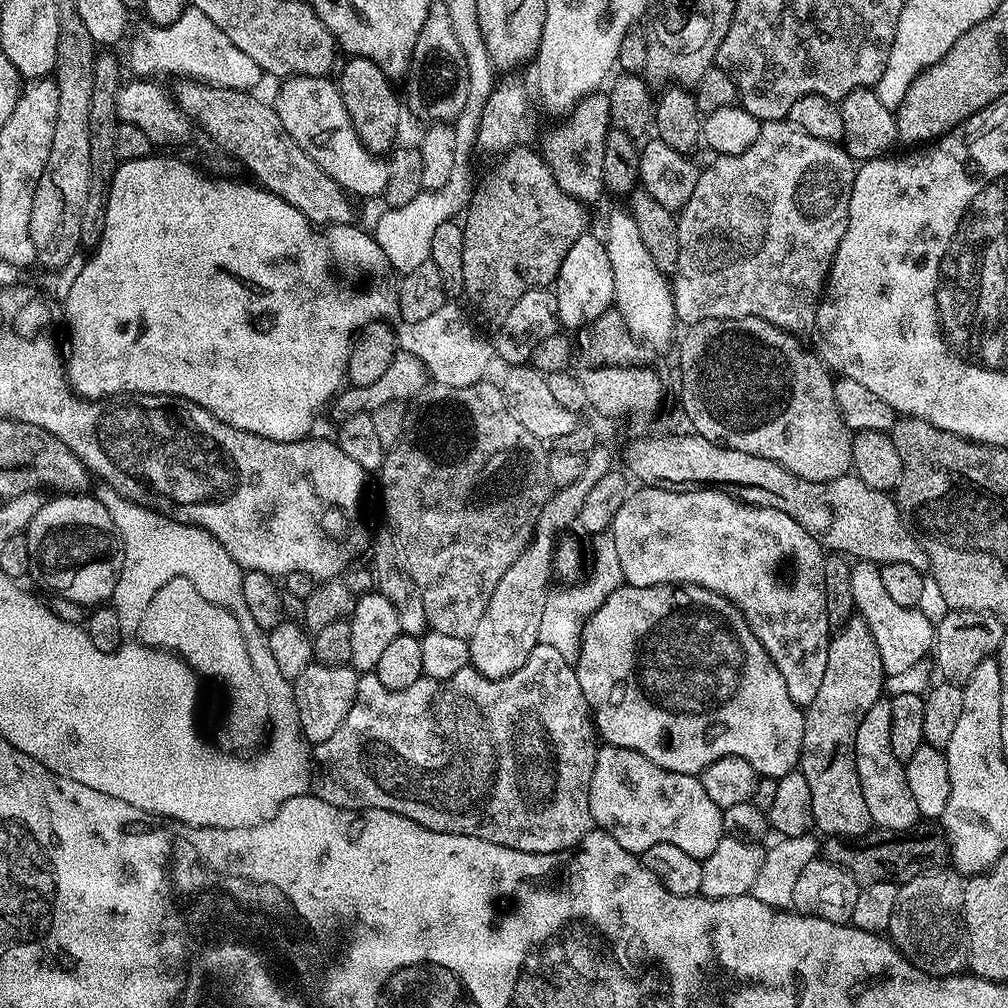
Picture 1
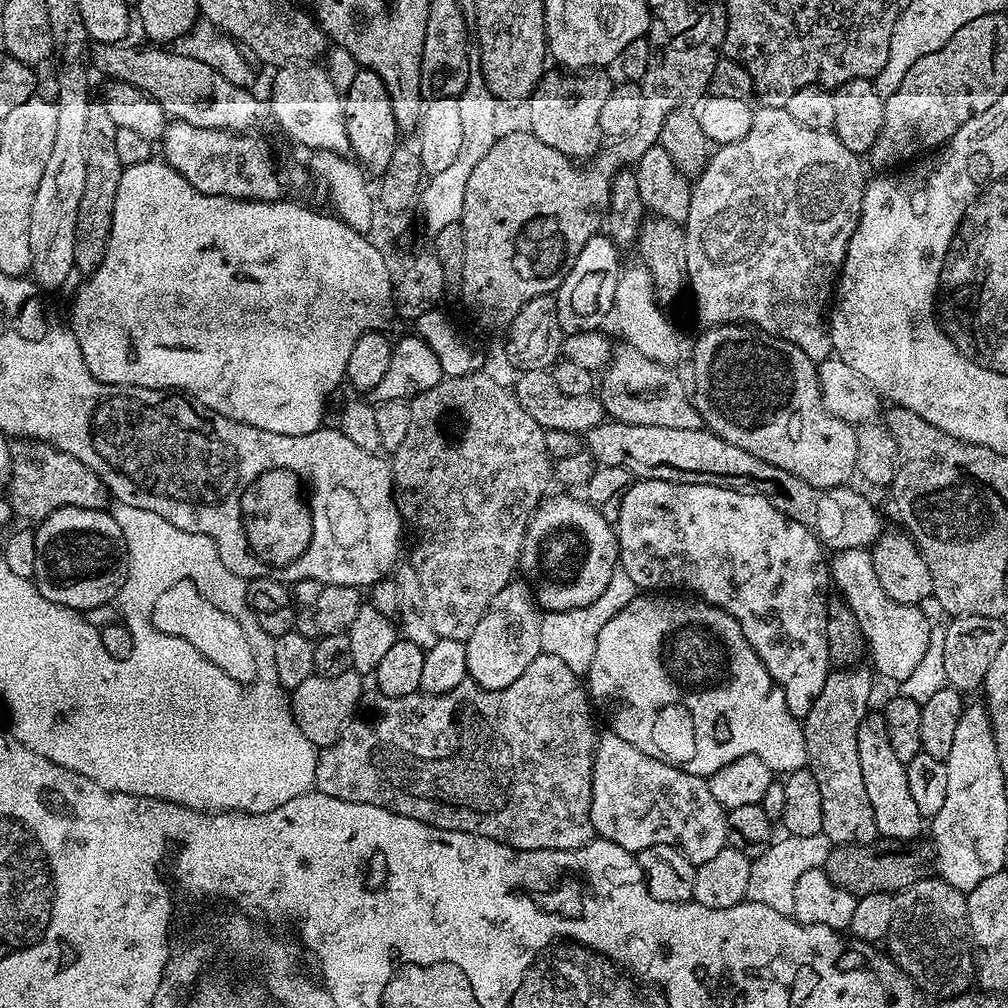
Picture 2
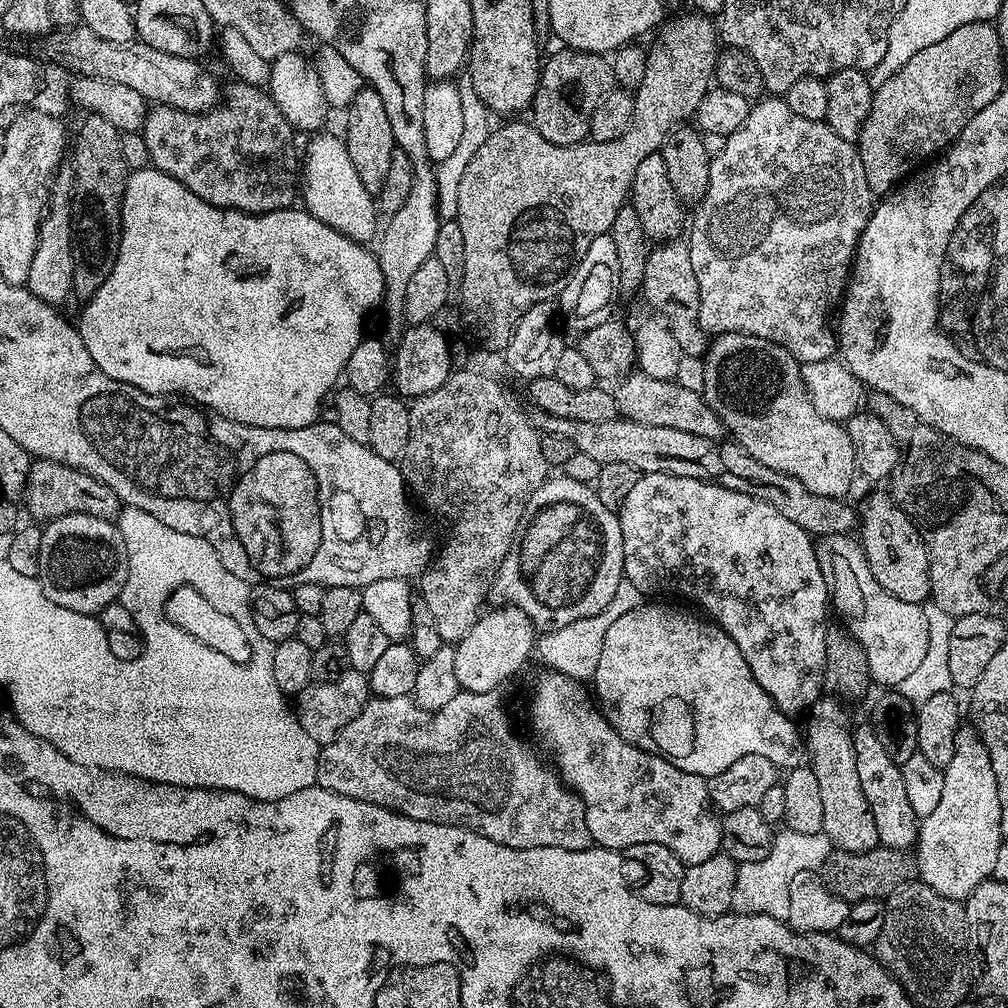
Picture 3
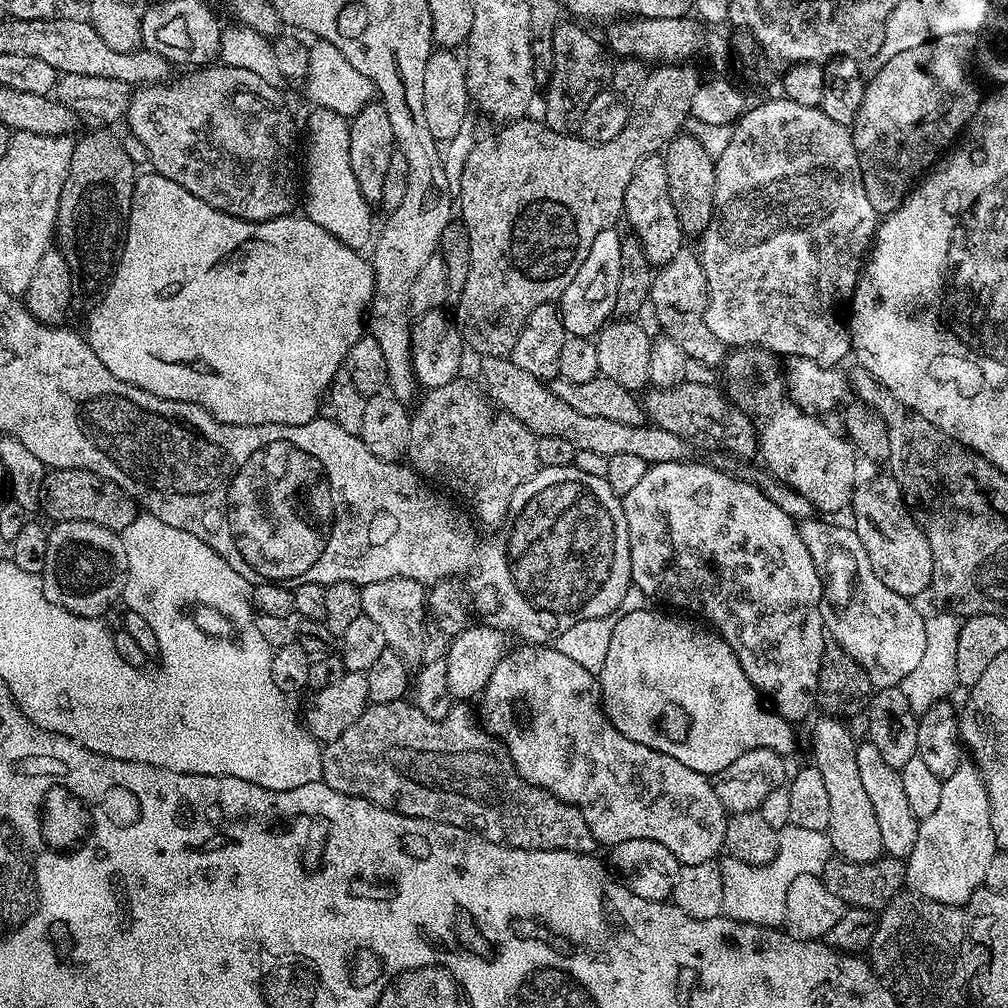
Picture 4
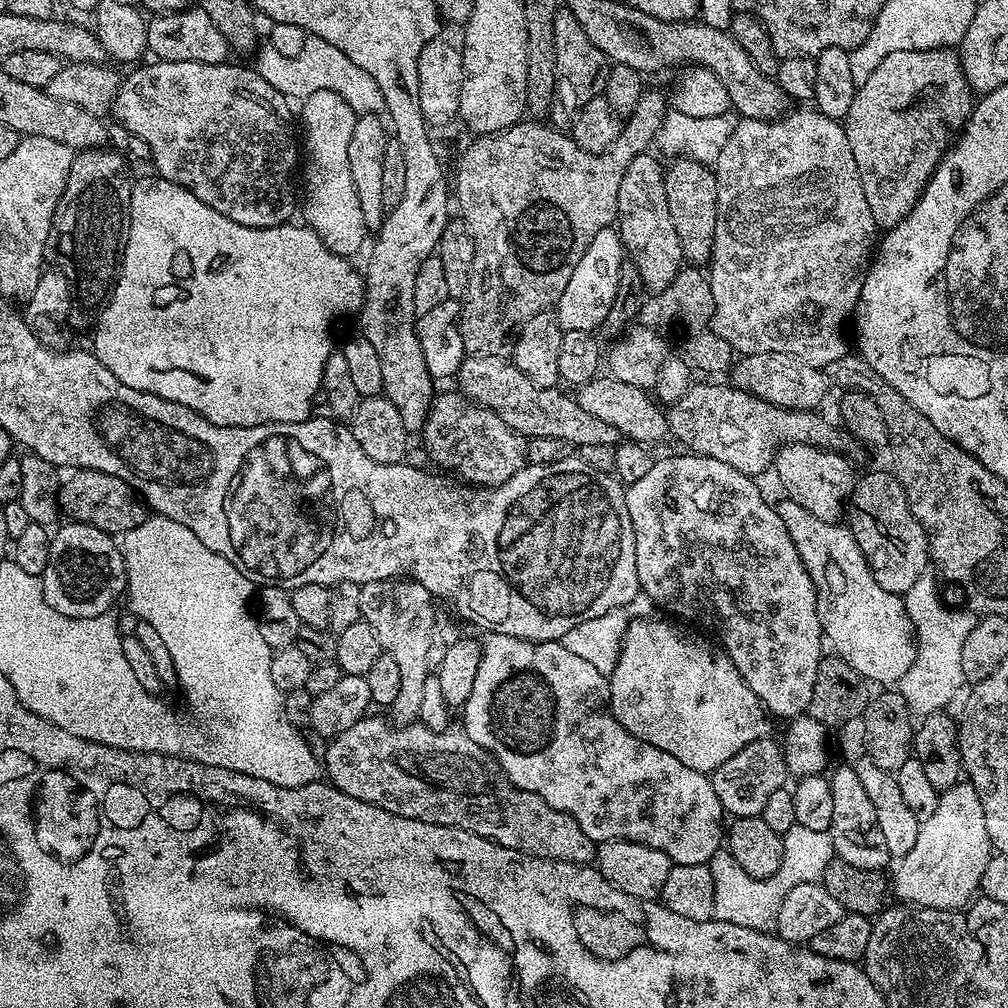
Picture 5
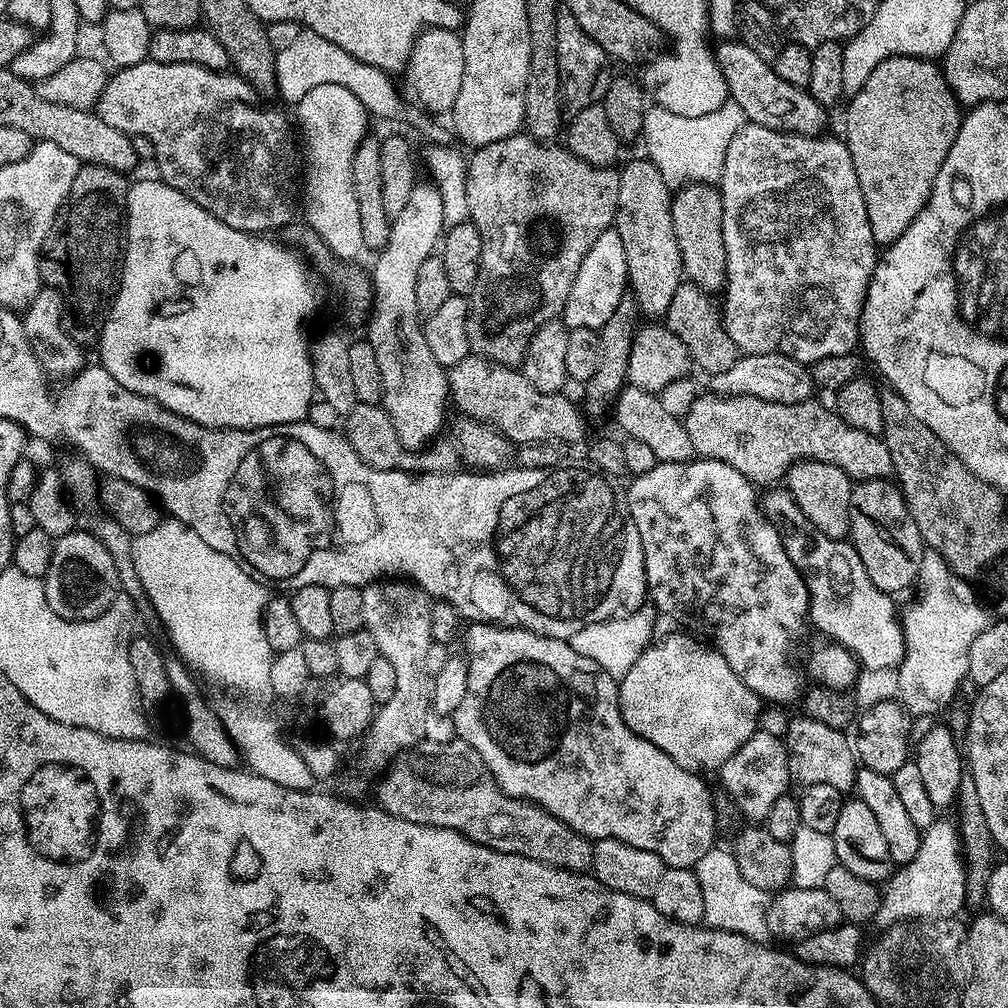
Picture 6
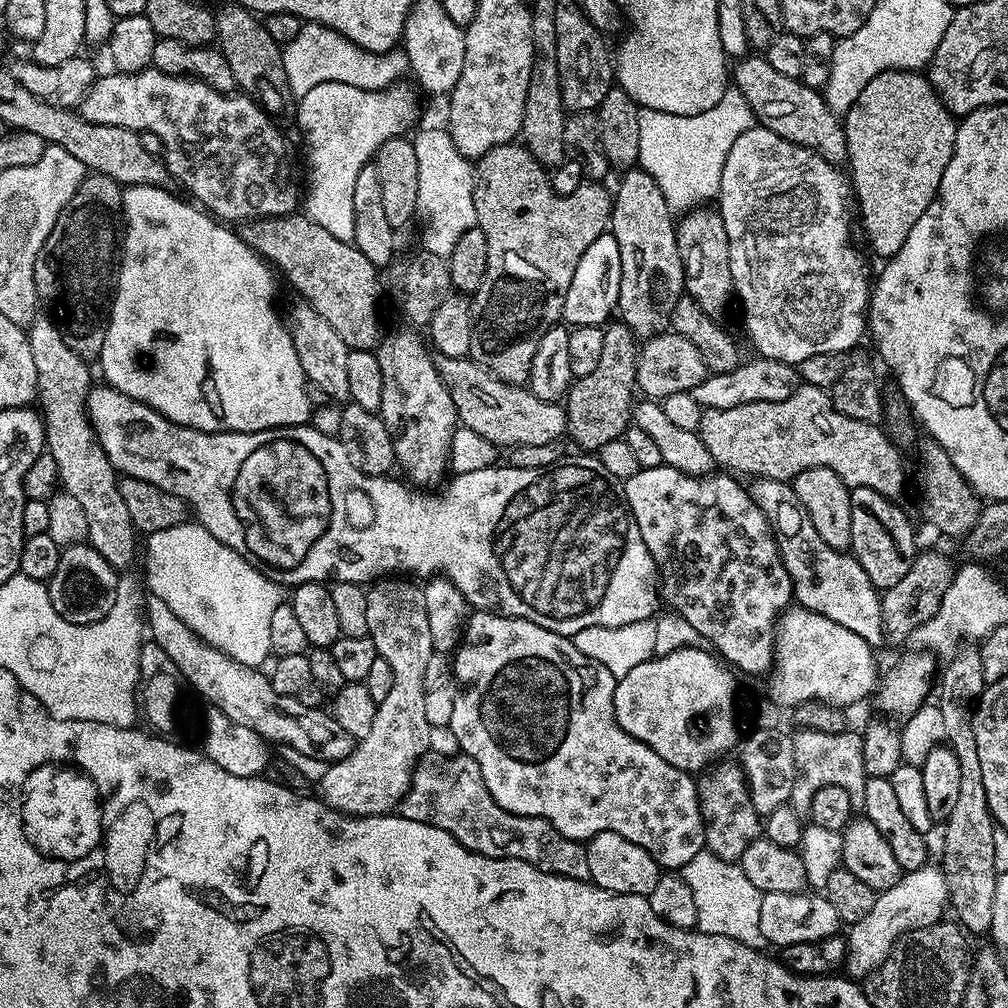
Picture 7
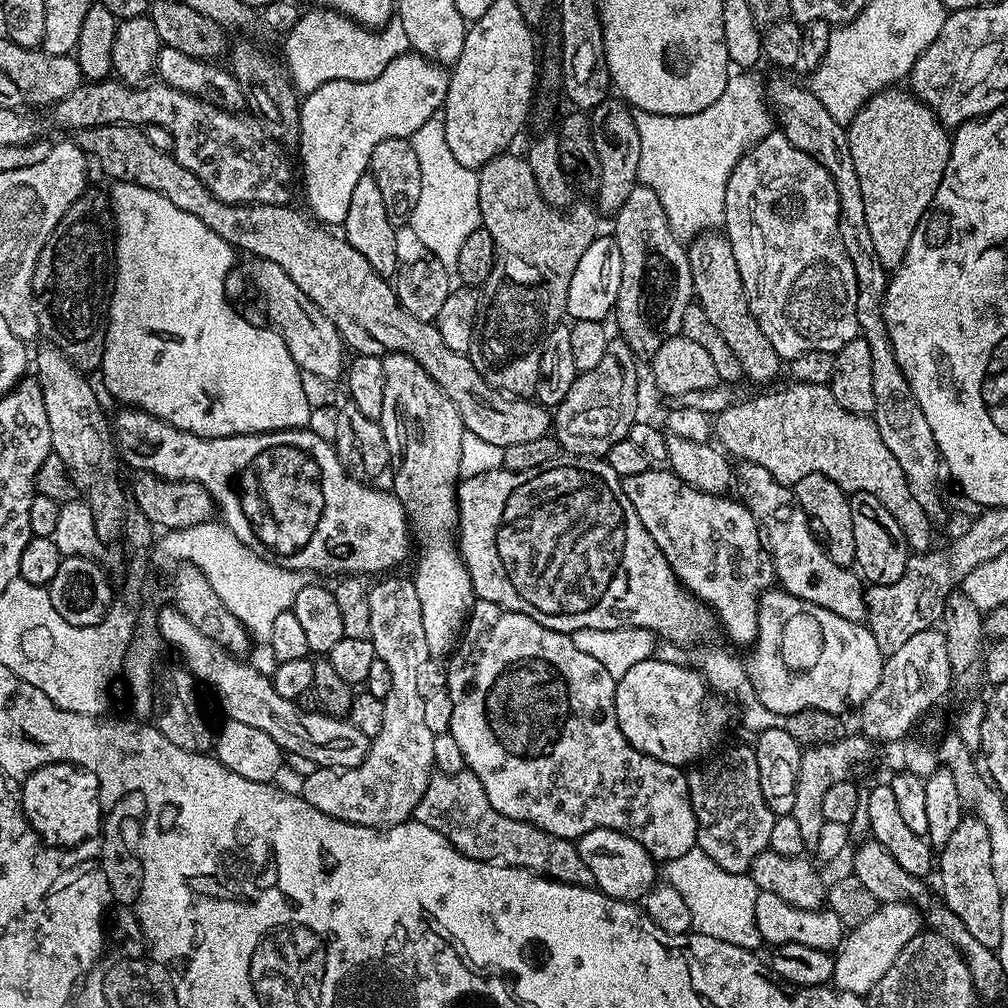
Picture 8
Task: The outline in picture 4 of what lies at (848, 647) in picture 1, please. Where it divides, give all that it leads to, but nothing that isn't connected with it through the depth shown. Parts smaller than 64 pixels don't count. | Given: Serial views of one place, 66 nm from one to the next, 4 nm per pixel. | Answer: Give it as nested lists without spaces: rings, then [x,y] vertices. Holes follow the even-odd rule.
[[[825,715],[812,728],[812,756],[814,767],[822,774],[826,785],[826,791],[830,801],[830,826],[828,837],[832,843],[832,851],[837,857],[849,860],[850,862],[874,862],[885,855],[882,846],[882,833],[878,831],[878,817],[874,815],[874,805],[866,795],[858,774],[858,762],[856,761],[857,737],[852,737],[852,732],[847,728],[843,719]]]

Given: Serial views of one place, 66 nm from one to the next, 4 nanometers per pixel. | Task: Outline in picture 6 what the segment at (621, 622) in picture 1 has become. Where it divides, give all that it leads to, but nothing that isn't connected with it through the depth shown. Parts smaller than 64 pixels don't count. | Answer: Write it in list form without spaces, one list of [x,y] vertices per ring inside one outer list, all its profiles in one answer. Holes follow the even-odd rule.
[[[676,631],[680,632],[649,644],[627,674],[619,677],[620,713],[634,734],[646,738],[646,742],[654,742],[678,766],[697,774],[715,773],[758,731],[756,723],[760,720],[762,701],[730,670],[730,662],[711,643],[687,631]]]

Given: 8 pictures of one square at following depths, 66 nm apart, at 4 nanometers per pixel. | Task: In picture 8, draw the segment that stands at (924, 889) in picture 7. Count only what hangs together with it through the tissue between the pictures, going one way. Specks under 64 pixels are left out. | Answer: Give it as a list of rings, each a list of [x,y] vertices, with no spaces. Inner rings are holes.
[[[912,902],[880,904],[874,910],[874,914],[870,914],[870,918],[866,918],[866,922],[851,929],[845,935],[839,948],[835,949],[836,961],[834,962],[832,984],[839,991],[867,997],[878,986],[882,974],[886,974],[886,970],[890,970],[890,966],[894,963],[894,958],[898,958],[902,946],[906,946],[906,942],[910,942],[910,938],[914,938],[922,931],[922,912],[921,909],[919,912],[916,908],[919,907]]]

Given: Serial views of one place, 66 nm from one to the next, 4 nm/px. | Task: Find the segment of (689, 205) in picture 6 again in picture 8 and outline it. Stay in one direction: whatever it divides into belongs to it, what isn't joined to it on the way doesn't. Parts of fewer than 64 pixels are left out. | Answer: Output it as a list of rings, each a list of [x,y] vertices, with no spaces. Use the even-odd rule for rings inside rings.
[[[709,230],[691,237],[687,245],[688,261],[692,267],[692,290],[700,308],[706,310],[706,318],[726,338],[726,346],[734,350],[734,358],[744,371],[743,379],[753,380],[756,384],[768,384],[780,372],[780,355],[770,346],[770,338],[762,334],[762,326],[750,310],[742,274],[738,274],[738,262],[734,262],[734,250],[727,235]],[[720,235],[720,236],[719,236]]]

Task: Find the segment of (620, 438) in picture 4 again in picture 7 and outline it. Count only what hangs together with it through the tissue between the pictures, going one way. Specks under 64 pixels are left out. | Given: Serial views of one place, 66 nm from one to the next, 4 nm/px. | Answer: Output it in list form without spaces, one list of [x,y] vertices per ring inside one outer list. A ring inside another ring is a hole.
[[[437,355],[436,369],[452,395],[457,421],[504,450],[520,444],[555,444],[568,430],[567,411],[557,401],[538,398],[526,386],[507,384],[471,358]]]

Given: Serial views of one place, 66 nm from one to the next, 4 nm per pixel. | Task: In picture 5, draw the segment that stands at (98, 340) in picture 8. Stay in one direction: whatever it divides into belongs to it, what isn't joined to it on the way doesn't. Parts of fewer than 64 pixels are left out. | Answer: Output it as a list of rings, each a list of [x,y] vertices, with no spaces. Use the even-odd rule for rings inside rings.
[[[112,146],[102,148],[85,148],[77,151],[72,157],[70,174],[62,198],[56,207],[56,213],[50,226],[46,260],[55,271],[68,279],[75,303],[84,308],[99,309],[107,301],[112,285],[124,261],[124,251],[128,241],[128,215],[130,214],[130,194],[134,176],[131,176],[129,165],[121,152]]]

